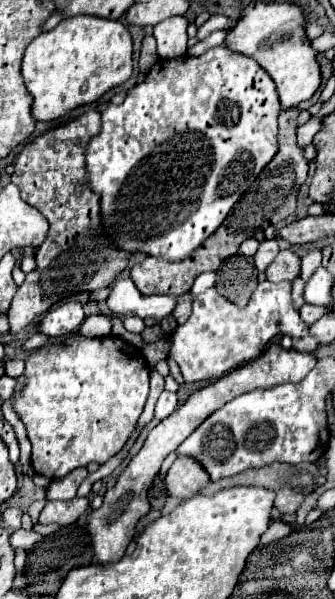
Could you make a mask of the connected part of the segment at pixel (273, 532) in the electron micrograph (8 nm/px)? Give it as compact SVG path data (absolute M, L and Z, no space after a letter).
M272 522L270 528L264 532L262 536L262 544L272 544L274 540L280 540L280 538L286 538L290 534L290 526L286 522Z

